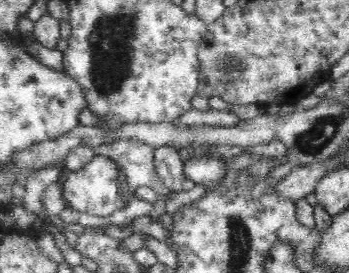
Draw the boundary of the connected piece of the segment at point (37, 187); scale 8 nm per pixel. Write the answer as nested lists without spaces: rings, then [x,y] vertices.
[[[46,166],[38,171],[31,173],[25,182],[25,196],[21,199],[23,207],[32,213],[45,213],[44,204],[42,204],[42,193],[58,181],[62,166]]]

